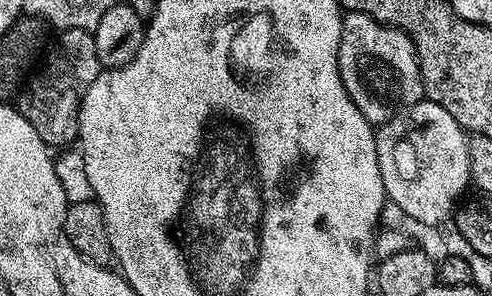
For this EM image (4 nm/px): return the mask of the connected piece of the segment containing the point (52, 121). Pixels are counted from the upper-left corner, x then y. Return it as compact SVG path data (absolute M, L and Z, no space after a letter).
M65 27L57 35L60 36L57 37L56 44L52 43L47 48L34 77L27 80L18 96L18 110L22 117L34 125L38 137L42 137L42 141L52 149L77 142L80 133L80 102L86 89L90 89L102 70L98 61L98 49L94 49L92 32Z

